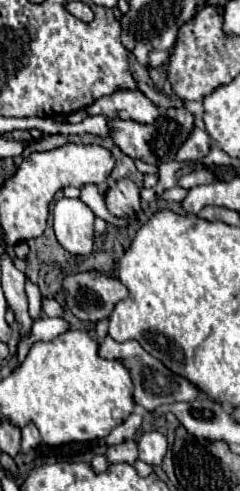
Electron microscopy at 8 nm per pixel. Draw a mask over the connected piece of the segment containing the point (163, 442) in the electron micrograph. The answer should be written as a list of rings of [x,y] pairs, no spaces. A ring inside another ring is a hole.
[[[147,432],[139,440],[139,460],[147,462],[149,466],[161,464],[167,452],[167,438],[161,432]]]

